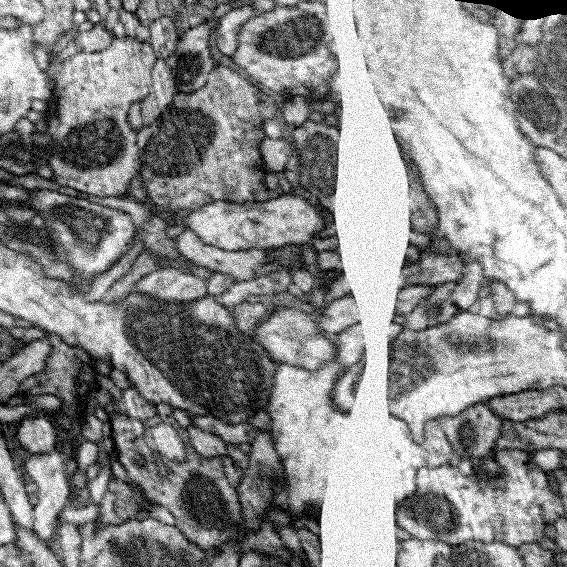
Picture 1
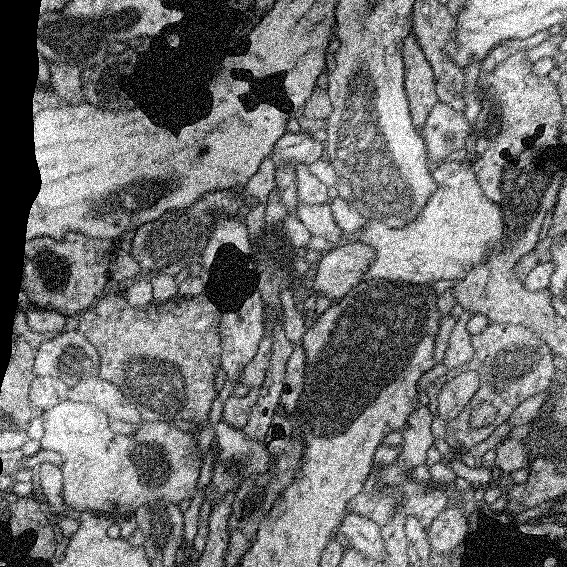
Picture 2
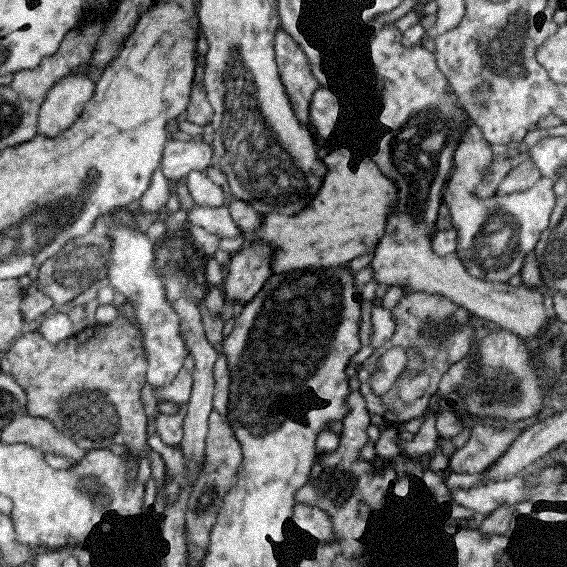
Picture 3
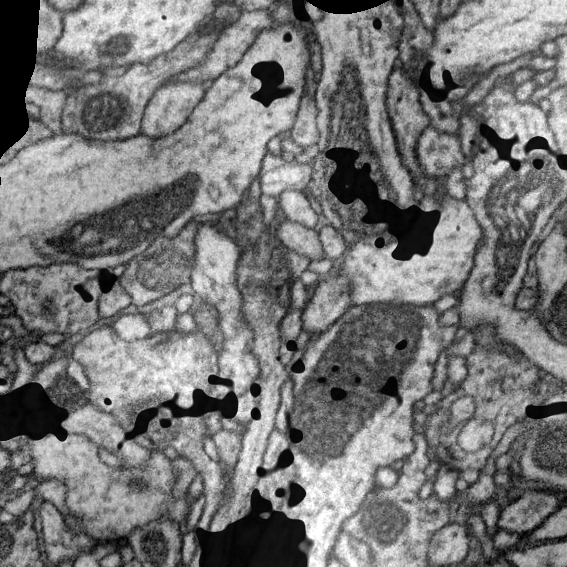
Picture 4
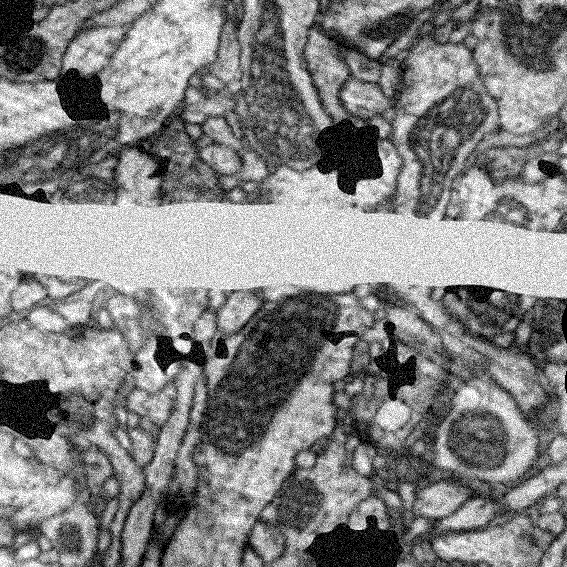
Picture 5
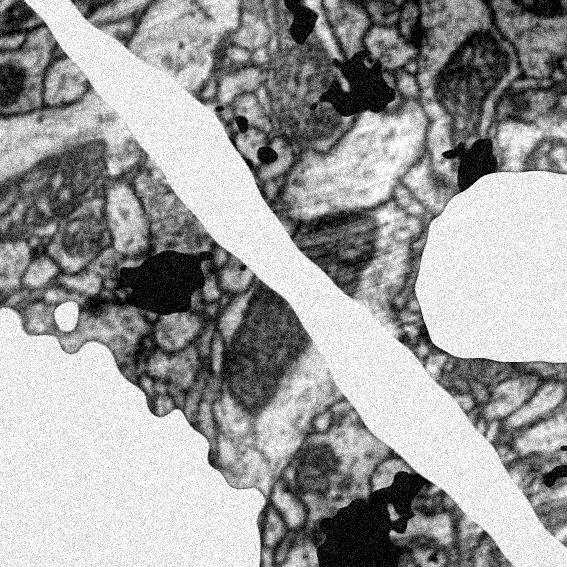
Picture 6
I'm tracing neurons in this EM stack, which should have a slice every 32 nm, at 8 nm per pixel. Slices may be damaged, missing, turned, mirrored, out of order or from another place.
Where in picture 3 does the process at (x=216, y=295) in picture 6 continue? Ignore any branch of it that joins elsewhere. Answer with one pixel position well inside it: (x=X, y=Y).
(x=214, y=300)

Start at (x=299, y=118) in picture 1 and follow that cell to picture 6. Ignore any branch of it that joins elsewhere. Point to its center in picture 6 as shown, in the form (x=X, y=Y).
(x=43, y=270)

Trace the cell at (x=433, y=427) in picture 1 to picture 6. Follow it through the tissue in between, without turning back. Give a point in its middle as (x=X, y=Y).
(x=361, y=171)

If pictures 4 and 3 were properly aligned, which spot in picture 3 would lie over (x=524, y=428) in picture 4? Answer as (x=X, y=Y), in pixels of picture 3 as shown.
(x=459, y=372)

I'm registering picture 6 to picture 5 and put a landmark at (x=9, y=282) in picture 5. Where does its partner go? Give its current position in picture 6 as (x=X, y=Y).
(x=23, y=260)

